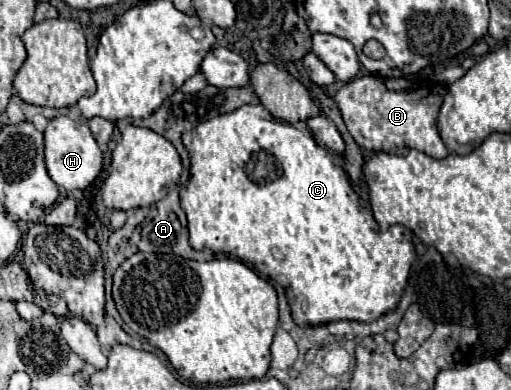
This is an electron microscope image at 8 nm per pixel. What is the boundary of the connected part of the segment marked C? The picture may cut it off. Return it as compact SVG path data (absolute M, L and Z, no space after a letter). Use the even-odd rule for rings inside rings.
M242 105L240 109L236 109L236 111L232 111L232 113L224 113L224 115L218 115L218 117L214 117L214 119L208 119L208 121L204 121L204 123L200 123L194 131L186 132L182 135L183 144L186 145L186 149L188 149L188 153L190 153L190 163L192 163L192 167L189 169L190 177L187 184L180 191L180 205L187 217L187 228L189 232L189 243L196 249L196 251L202 251L204 247L208 247L208 249L212 249L214 253L228 253L228 255L232 255L232 257L238 257L240 261L248 261L248 263L252 263L262 275L266 275L266 277L270 277L270 279L274 279L276 283L280 283L284 289L286 289L286 295L288 295L288 303L290 303L290 307L292 307L292 315L296 315L296 323L302 327L302 325L324 325L324 323L332 323L332 321L342 321L342 319L348 319L348 321L360 321L360 323L370 323L370 321L374 321L374 319L378 319L378 317L382 317L386 311L390 311L390 309L394 309L396 307L396 303L400 301L400 297L404 295L404 287L406 287L406 283L408 283L408 275L410 275L411 267L414 263L414 245L412 245L412 233L410 233L410 229L406 229L404 225L392 225L392 227L388 227L388 229L382 229L380 225L378 225L378 221L374 219L374 215L372 215L372 209L370 209L370 203L368 201L364 201L354 189L352 189L352 185L350 185L350 179L348 179L348 175L346 175L346 171L342 169L342 167L338 167L338 165L334 165L334 157L332 157L332 153L328 151L328 149L324 149L324 147L320 147L316 141L314 141L314 135L312 135L312 131L306 127L306 123L304 121L296 121L296 123L286 123L286 121L280 121L280 119L270 119L272 115L262 107L262 105Z

